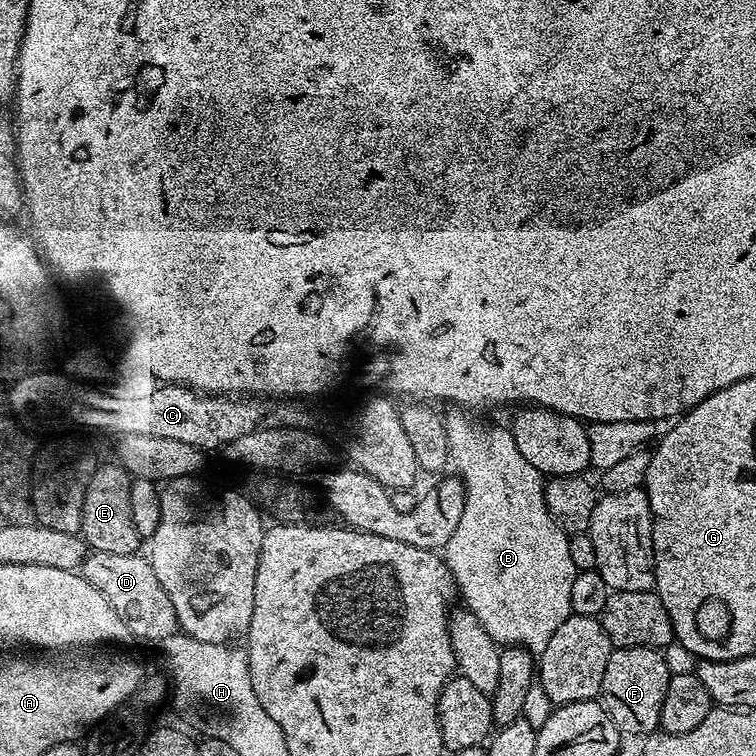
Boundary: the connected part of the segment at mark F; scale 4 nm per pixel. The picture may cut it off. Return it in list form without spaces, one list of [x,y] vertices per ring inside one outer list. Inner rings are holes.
[[[613,648],[610,662],[606,662],[606,674],[602,674],[602,686],[598,697],[606,714],[616,729],[625,737],[648,738],[660,727],[662,702],[666,698],[666,686],[674,675],[664,661],[665,653],[659,648]]]

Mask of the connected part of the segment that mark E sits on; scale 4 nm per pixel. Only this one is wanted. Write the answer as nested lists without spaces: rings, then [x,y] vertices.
[[[118,462],[101,463],[86,486],[86,494],[82,498],[82,526],[79,535],[83,536],[85,544],[94,552],[106,554],[137,554],[141,551],[142,537],[134,530],[134,517],[130,515],[130,486],[133,477]]]

